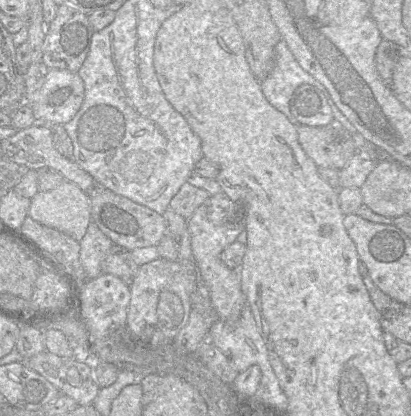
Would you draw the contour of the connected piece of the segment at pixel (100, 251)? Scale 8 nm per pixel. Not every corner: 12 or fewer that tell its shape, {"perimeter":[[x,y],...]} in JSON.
{"perimeter":[[91,221],[79,244],[87,280],[103,273],[114,243]]}

